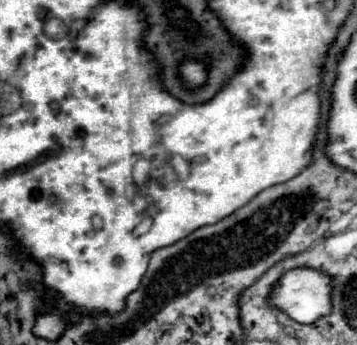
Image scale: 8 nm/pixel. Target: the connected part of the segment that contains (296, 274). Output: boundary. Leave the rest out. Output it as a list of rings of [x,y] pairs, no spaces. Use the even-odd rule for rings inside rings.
[[[294,269],[288,271],[274,287],[274,291],[270,294],[270,304],[286,311],[298,323],[312,323],[318,317],[330,313],[330,295],[332,295],[330,277],[314,269]]]

